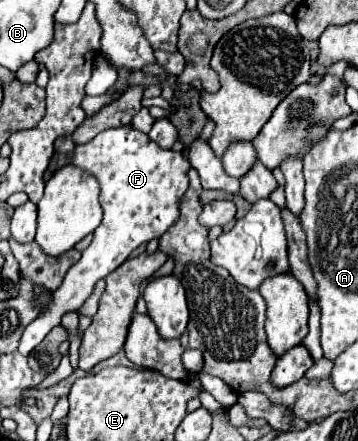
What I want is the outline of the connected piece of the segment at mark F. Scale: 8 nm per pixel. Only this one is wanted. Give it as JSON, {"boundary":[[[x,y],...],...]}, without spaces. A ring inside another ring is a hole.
{"boundary":[[[132,126],[110,128],[94,136],[86,144],[78,144],[70,156],[70,164],[88,170],[100,182],[100,204],[104,208],[104,220],[94,230],[92,244],[82,252],[82,258],[68,270],[64,282],[52,292],[50,306],[26,326],[18,352],[32,352],[46,334],[60,324],[62,316],[70,310],[78,310],[92,294],[98,280],[114,272],[132,250],[140,244],[160,238],[178,220],[178,202],[188,190],[190,164],[182,152],[164,150],[152,142],[146,134]]]}

